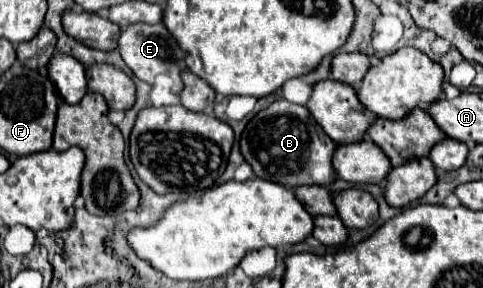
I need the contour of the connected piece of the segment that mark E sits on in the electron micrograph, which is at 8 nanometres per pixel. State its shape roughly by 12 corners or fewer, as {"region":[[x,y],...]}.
{"region":[[163,23],[121,29],[117,49],[145,83],[181,93],[185,53]]}

